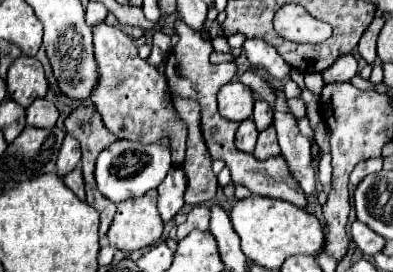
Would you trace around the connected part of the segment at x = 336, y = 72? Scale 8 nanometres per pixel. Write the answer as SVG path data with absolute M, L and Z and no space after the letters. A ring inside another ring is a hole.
M342 55L328 69L322 71L322 79L324 79L324 83L350 81L356 73L358 73L358 63L356 63L354 55Z

